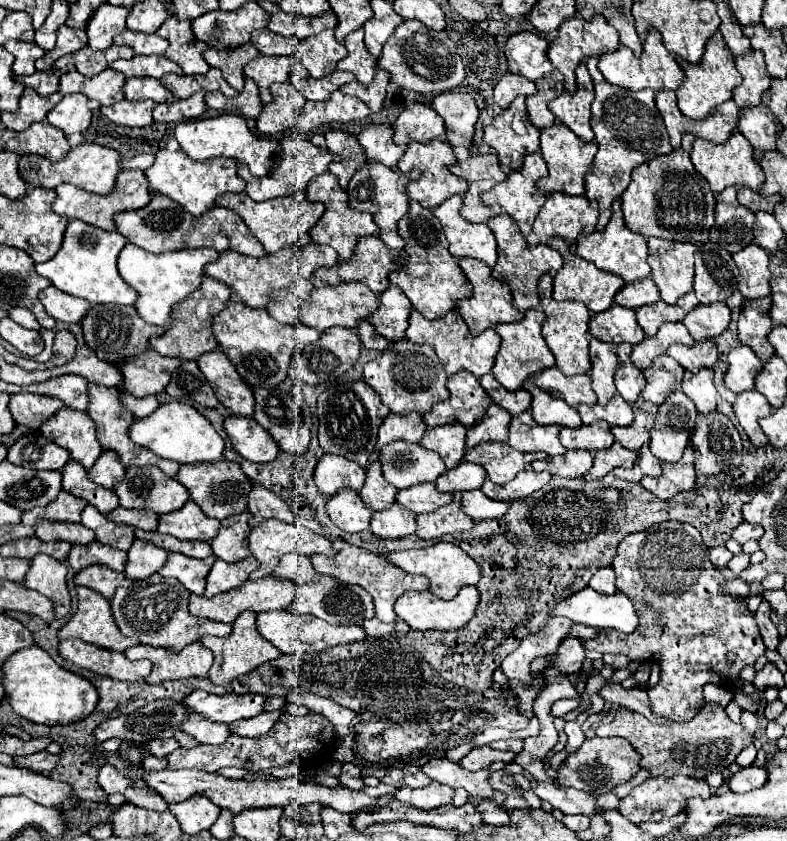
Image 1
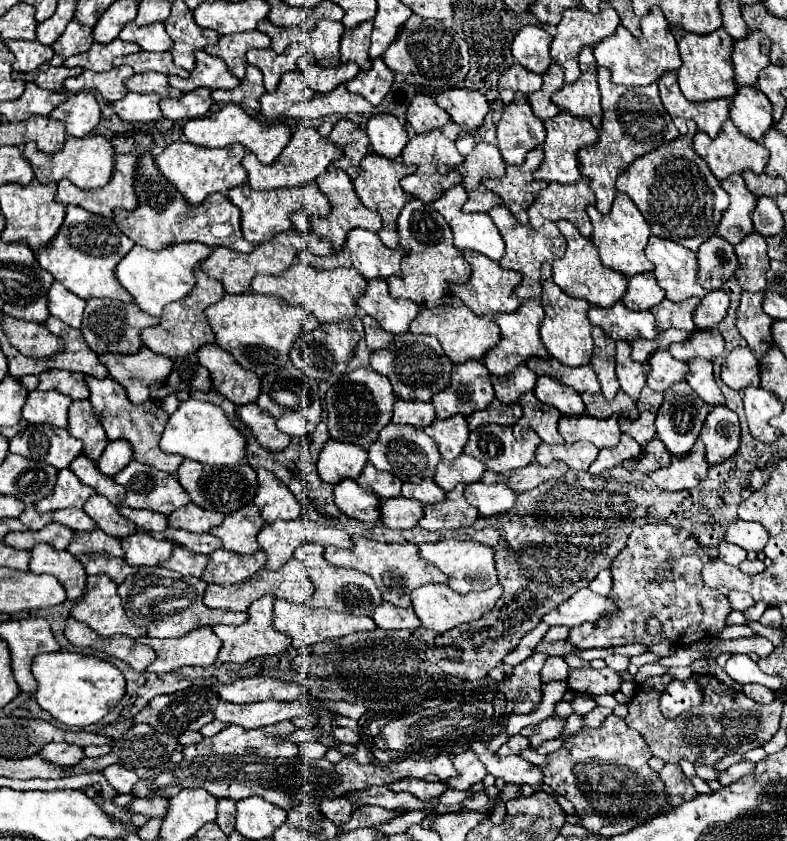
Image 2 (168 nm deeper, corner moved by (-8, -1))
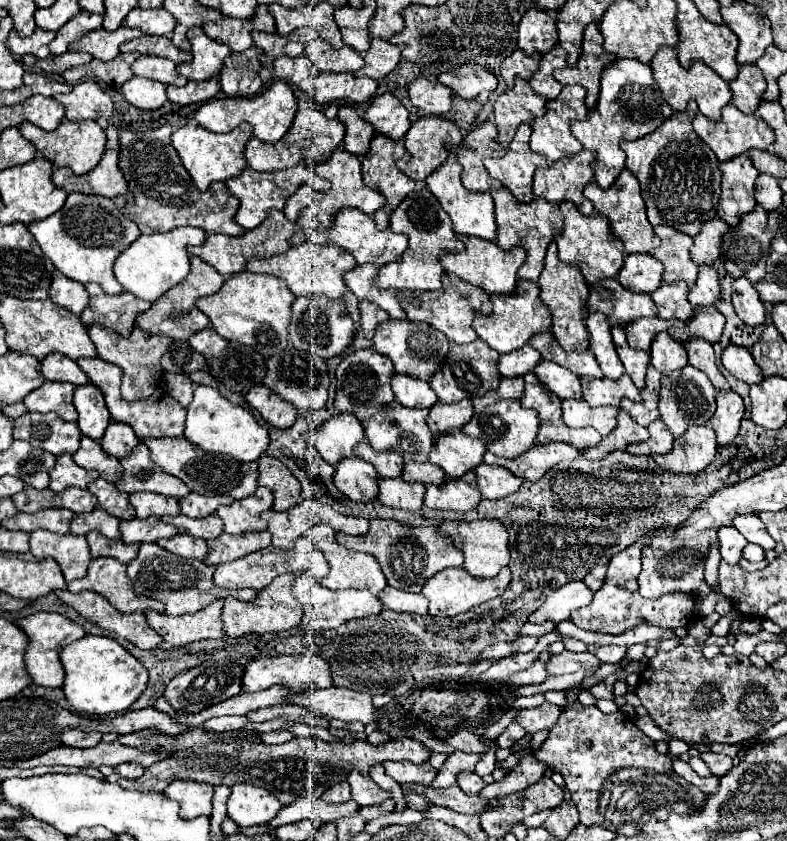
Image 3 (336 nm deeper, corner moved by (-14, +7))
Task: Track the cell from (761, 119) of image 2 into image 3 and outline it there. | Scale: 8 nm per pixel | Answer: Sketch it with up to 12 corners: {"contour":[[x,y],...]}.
{"contour":[[756,64],[730,82],[732,104],[756,114],[766,82]]}

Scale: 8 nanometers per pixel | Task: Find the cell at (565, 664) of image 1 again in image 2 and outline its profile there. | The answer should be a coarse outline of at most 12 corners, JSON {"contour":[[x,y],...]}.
{"contour":[[550,656],[540,672],[542,684],[564,682],[568,664]]}

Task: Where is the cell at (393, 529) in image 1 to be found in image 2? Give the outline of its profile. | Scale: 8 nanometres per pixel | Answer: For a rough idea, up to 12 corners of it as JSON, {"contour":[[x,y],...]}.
{"contour":[[404,496],[382,500],[382,522],[410,530],[422,504]]}

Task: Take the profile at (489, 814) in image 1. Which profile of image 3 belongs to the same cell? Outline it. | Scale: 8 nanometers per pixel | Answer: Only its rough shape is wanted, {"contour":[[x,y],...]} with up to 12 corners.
{"contour":[[462,772],[458,786],[466,794],[480,794],[486,782],[476,772]]}

